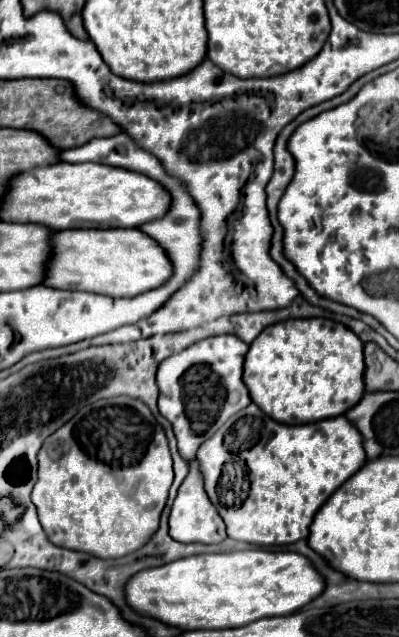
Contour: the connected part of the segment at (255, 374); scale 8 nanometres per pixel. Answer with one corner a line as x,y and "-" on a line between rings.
328,318
286,320
268,326
250,344
244,384
254,404
282,424
308,424
342,416
364,394
364,354
360,338

